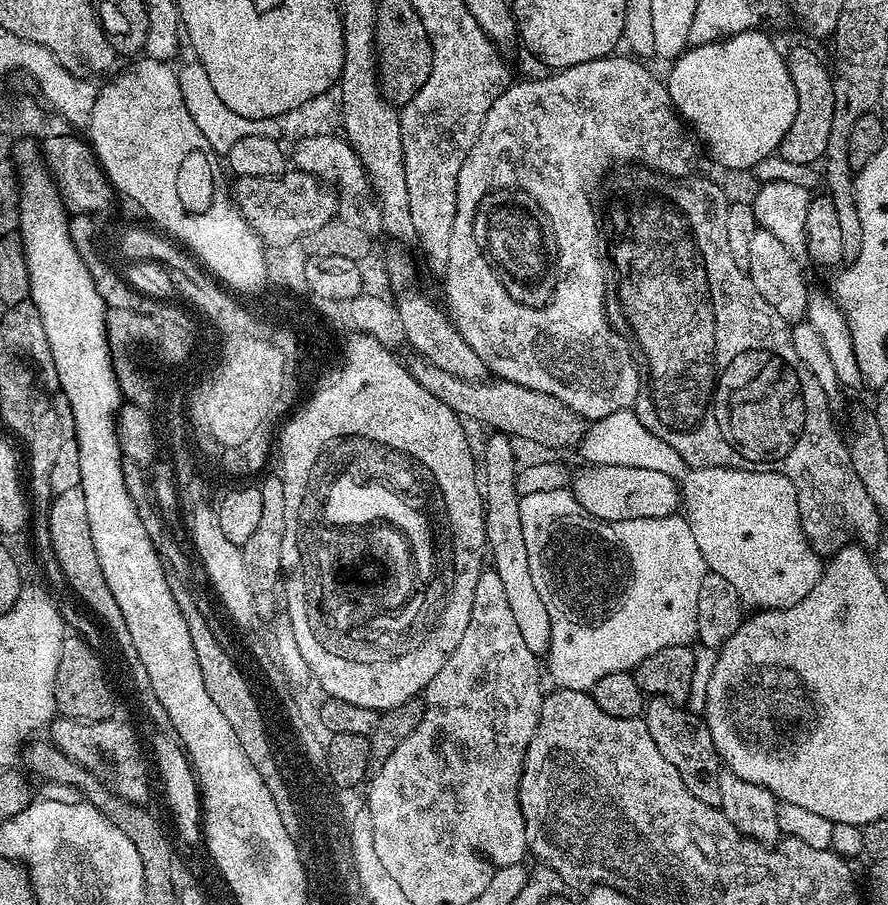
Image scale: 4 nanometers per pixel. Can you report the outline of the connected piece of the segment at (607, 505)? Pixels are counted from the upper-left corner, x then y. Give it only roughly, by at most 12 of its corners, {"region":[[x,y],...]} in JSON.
{"region":[[584,466],[570,488],[599,520],[662,518],[682,504],[677,477]]}

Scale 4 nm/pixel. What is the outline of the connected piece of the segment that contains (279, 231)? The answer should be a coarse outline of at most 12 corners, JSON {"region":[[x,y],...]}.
{"region":[[242,176],[230,191],[261,240],[284,244],[338,212],[317,176]]}

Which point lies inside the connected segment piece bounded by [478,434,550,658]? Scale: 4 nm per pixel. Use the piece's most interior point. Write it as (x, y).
(505, 544)

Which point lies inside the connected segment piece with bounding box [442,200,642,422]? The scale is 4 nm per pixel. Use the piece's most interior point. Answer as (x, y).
(568, 349)

